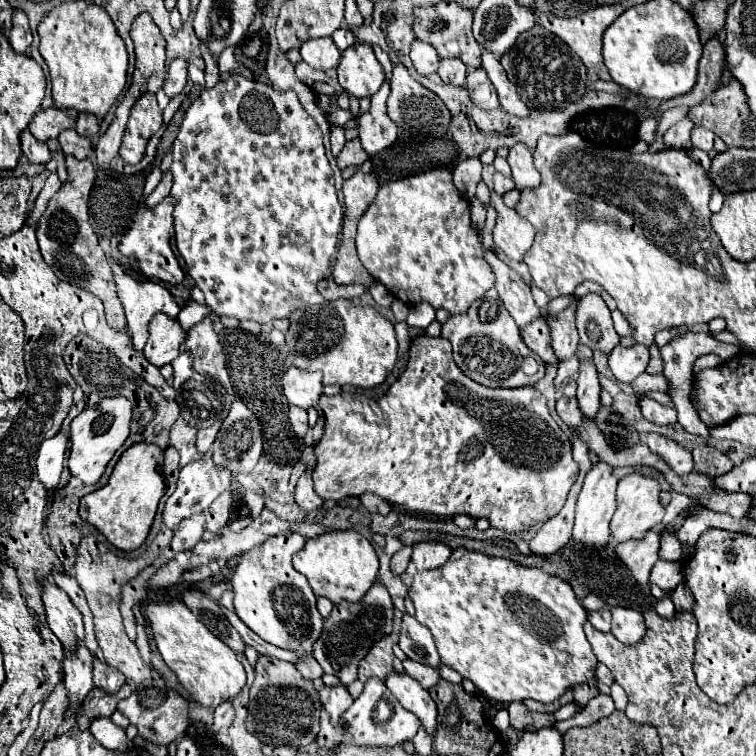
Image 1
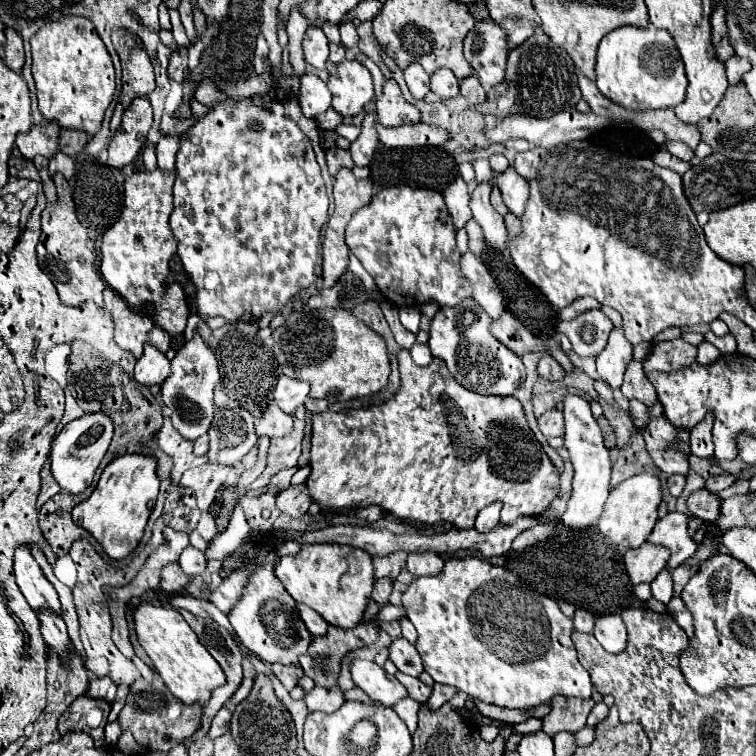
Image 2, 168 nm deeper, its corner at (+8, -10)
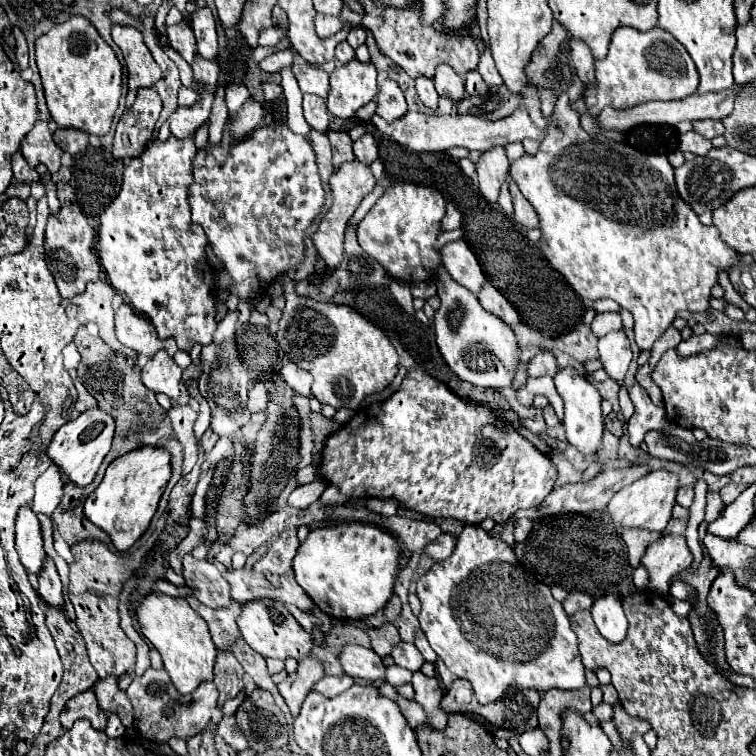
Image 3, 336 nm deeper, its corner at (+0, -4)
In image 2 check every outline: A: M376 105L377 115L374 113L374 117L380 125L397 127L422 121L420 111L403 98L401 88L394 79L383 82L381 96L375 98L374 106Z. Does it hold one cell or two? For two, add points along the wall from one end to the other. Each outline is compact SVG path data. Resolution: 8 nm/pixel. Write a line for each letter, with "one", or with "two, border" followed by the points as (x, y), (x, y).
A: one

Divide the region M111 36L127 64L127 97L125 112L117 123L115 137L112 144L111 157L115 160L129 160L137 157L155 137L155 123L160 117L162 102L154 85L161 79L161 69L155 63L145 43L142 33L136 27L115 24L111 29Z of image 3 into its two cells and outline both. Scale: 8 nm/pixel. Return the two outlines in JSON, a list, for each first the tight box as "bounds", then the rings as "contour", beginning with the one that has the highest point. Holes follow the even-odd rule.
[{"bounds":[111,24,161,108],"contour":[[[115,24],[111,36],[127,64],[126,106],[129,108],[135,103],[139,89],[154,87],[160,81],[161,69],[153,60],[142,33],[136,27]]]},{"bounds":[111,87,162,160],"contour":[[[154,87],[141,88],[135,103],[125,109],[117,123],[111,157],[129,160],[137,157],[155,137],[155,123],[160,117],[162,102]]]}]

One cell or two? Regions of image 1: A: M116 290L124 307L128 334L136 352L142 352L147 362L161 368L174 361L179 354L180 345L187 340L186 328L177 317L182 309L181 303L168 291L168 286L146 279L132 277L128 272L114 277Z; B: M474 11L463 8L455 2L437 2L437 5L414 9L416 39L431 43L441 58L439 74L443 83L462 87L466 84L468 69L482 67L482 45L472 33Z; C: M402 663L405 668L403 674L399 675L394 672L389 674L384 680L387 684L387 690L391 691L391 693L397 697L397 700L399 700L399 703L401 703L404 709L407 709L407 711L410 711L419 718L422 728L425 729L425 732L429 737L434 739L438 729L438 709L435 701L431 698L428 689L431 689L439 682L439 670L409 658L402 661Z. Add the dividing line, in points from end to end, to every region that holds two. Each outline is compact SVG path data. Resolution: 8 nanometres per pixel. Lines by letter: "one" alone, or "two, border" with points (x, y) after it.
A: two, border (176, 318), (158, 311), (149, 320), (147, 325), (148, 336), (142, 351)
B: two, border (441, 58), (457, 57), (468, 68)
C: two, border (404, 672), (416, 680), (427, 689)

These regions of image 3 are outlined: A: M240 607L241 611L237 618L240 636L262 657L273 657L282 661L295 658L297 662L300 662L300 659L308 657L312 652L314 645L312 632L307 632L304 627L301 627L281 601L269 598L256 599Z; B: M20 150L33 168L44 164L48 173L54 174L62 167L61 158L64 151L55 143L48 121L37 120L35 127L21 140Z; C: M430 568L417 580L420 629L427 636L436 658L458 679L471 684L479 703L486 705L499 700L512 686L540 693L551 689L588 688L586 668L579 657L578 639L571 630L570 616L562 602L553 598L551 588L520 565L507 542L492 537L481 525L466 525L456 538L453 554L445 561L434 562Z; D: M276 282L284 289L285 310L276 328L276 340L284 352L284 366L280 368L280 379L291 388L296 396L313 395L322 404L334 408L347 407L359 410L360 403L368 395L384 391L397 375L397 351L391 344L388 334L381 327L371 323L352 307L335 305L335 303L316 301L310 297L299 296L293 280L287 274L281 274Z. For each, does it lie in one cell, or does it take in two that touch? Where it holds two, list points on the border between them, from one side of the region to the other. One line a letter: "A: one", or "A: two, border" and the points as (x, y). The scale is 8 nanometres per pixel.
A: one
B: one
C: one
D: two, border (287, 361), (296, 363), (310, 374), (313, 379), (310, 387), (312, 394)

